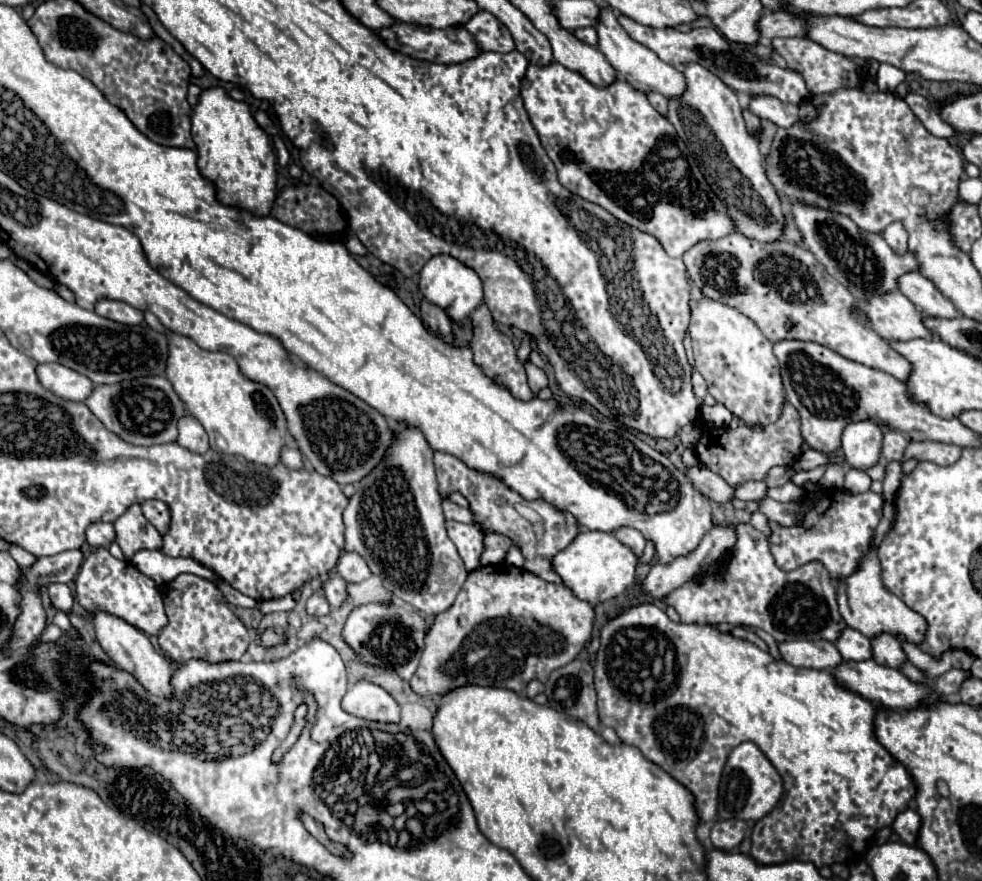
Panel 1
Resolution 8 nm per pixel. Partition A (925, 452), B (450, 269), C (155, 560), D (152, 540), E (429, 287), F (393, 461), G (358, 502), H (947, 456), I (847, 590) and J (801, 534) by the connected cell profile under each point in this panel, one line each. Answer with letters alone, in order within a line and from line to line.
A H
B E
C
D
F G
I
J

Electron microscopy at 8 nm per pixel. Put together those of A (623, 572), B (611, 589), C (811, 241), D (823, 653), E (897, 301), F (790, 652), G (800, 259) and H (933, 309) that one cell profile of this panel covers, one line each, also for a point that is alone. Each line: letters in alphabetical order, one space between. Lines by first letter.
A B
C
D F
E
G
H

